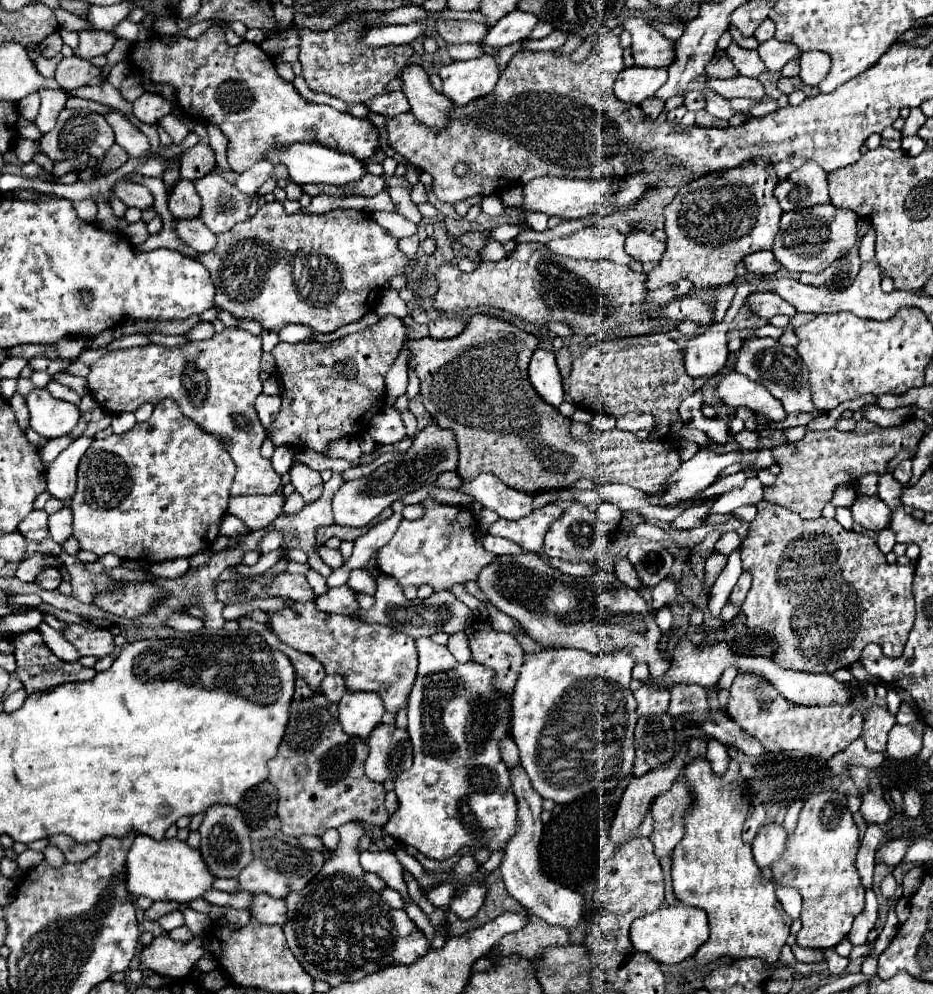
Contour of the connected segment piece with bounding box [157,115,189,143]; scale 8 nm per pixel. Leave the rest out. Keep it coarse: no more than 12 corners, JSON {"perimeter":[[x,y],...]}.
{"perimeter":[[165,115],[157,127],[171,135],[173,143],[181,143],[189,129],[179,117]]}

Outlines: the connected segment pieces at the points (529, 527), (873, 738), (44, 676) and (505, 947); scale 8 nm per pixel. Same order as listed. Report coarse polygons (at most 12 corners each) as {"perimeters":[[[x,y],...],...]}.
{"perimeters":[[[545,505],[519,521],[499,519],[487,533],[541,553],[547,527],[563,511]],[[857,681],[847,683],[847,705],[863,715],[861,739],[869,751],[885,751],[895,717],[885,707],[869,707]],[[37,631],[11,637],[27,693],[89,681],[93,669],[57,659]],[[539,917],[499,941],[501,955],[519,953],[529,963],[547,945],[567,945],[563,927]]]}

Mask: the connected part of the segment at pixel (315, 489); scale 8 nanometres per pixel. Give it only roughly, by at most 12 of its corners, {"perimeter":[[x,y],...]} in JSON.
{"perimeter":[[301,463],[289,469],[293,487],[310,503],[321,497],[323,481]]}

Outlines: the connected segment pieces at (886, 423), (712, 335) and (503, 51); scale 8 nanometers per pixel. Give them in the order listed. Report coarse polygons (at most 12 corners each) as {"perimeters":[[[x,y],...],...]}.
{"perimeters":[[[865,405],[863,419],[893,427],[911,417],[909,407],[893,411]],[[739,285],[721,323],[683,347],[687,375],[711,381],[729,357],[729,323],[750,293]],[[523,41],[493,48],[484,46],[485,53],[497,54],[499,76],[515,53],[522,49]]]}

